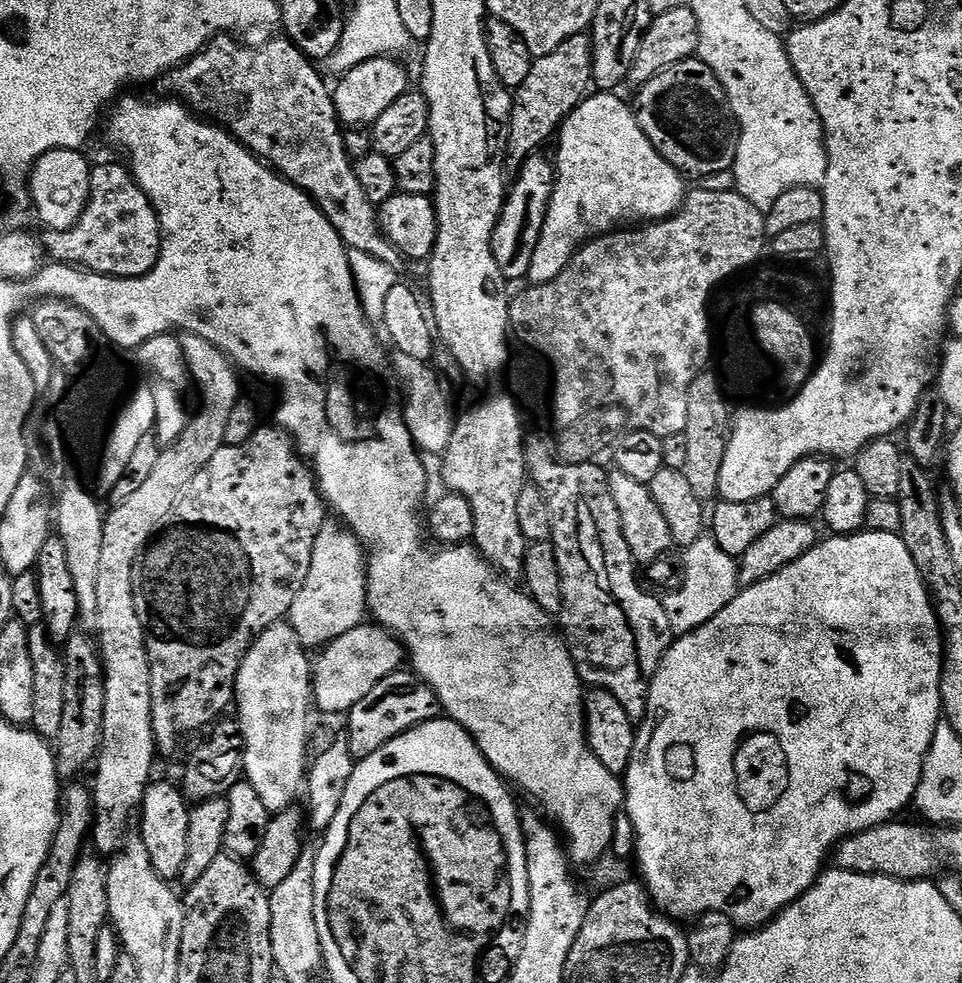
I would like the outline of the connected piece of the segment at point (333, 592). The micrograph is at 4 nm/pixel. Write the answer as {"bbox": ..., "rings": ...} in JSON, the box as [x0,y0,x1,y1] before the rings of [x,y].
{"bbox":[288,526,368,647],"rings":[[[326,526],[319,531],[311,554],[310,572],[288,615],[288,622],[303,646],[325,647],[365,621],[368,614],[367,557],[365,547],[347,527]]]}

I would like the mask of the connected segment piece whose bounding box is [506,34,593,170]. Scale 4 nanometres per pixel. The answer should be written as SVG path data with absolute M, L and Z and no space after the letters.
M587 35L566 38L566 42L550 50L550 54L535 57L526 82L522 82L522 86L515 89L512 97L507 167L519 169L529 156L539 153L543 149L540 147L557 135L560 125L586 99L592 87L592 42Z

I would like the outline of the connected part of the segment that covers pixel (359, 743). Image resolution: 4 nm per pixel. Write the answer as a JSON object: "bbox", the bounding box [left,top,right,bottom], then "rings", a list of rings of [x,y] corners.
{"bbox":[346,672,441,762],"rings":[[[392,672],[386,678],[382,678],[374,686],[374,690],[370,690],[370,694],[366,694],[366,698],[362,698],[362,702],[358,702],[352,707],[352,711],[347,713],[346,739],[350,746],[350,754],[358,762],[365,760],[367,756],[374,754],[374,750],[382,750],[386,742],[398,738],[411,728],[417,728],[419,724],[437,719],[441,712],[440,700],[434,694],[434,690],[415,672]]]}

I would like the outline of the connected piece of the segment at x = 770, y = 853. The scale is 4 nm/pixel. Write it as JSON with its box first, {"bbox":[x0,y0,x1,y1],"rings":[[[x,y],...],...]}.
{"bbox":[622,530,944,930],"rings":[[[861,530],[851,536],[833,535],[828,539],[832,540],[826,541],[825,544],[824,541],[817,543],[815,548],[811,548],[806,555],[798,558],[790,566],[783,568],[778,574],[774,574],[757,584],[749,584],[743,590],[737,591],[736,597],[717,616],[710,618],[710,622],[706,622],[700,628],[695,628],[684,636],[673,639],[672,645],[668,647],[668,652],[662,658],[659,670],[654,674],[652,685],[648,691],[648,709],[639,725],[634,754],[630,758],[630,766],[622,783],[626,793],[626,813],[630,822],[633,823],[633,830],[636,832],[634,860],[640,863],[641,877],[639,876],[639,879],[647,888],[652,903],[670,920],[685,922],[684,920],[693,919],[692,921],[695,921],[697,918],[715,914],[717,917],[731,920],[733,925],[740,930],[763,928],[768,921],[775,918],[777,912],[789,908],[797,898],[806,894],[816,885],[817,878],[825,871],[826,865],[824,863],[827,860],[829,863],[836,845],[844,843],[850,836],[857,836],[860,832],[877,828],[880,824],[895,821],[899,817],[896,815],[907,804],[911,805],[916,799],[916,791],[918,790],[918,782],[922,778],[926,754],[934,742],[936,727],[942,722],[940,675],[944,665],[944,645],[940,623],[936,620],[936,611],[932,609],[932,601],[928,599],[928,592],[918,574],[918,566],[914,566],[914,558],[910,558],[910,550],[906,550],[900,535],[878,534],[877,532]]]}

